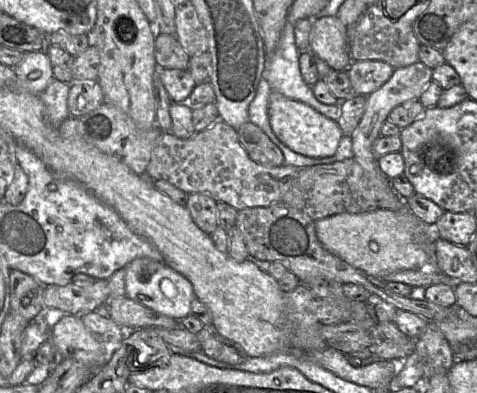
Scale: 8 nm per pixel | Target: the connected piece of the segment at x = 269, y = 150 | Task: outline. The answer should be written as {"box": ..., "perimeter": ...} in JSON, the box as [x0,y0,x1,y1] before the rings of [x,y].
{"box":[236,121,284,167],"perimeter":[[[248,121],[236,129],[236,132],[241,145],[253,161],[270,167],[284,165],[282,151],[257,125]]]}

